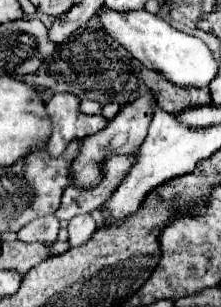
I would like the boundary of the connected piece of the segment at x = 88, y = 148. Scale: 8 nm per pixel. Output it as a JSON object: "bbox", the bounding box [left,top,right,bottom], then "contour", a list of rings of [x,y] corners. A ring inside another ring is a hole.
{"bbox":[70,94,152,188],"contour":[[[146,94],[130,104],[126,104],[110,122],[104,130],[100,130],[98,134],[90,134],[84,136],[80,140],[80,152],[74,158],[74,164],[70,166],[70,180],[74,180],[74,184],[82,184],[82,188],[94,188],[94,184],[98,184],[98,180],[102,180],[102,160],[106,160],[106,156],[114,156],[114,152],[118,154],[130,154],[136,152],[140,148],[140,144],[146,138],[148,132],[148,124],[152,120],[152,108],[150,108],[150,96]]]}

